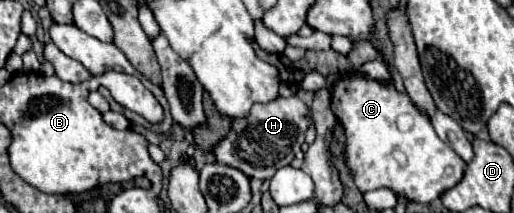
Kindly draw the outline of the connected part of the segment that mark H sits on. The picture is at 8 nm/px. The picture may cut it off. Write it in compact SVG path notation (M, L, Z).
M297 95L277 97L277 101L253 105L249 117L233 121L229 135L215 145L213 153L219 163L235 167L243 171L247 177L257 177L261 181L271 179L281 167L293 161L295 153L305 143L305 131L309 129L309 125L309 109Z

